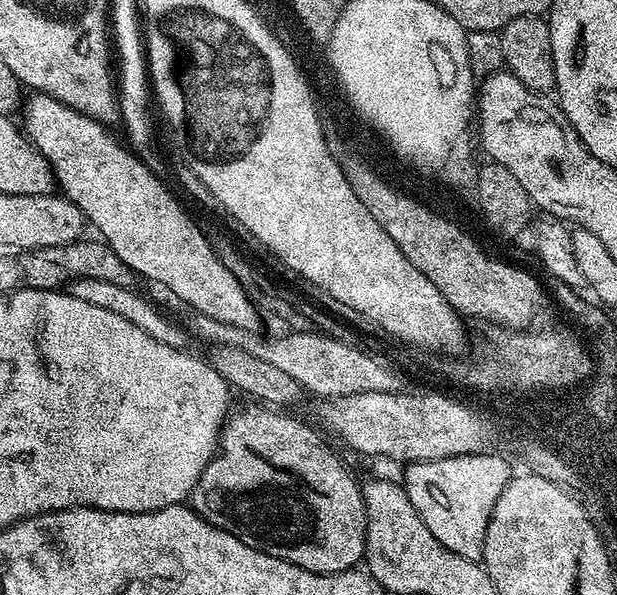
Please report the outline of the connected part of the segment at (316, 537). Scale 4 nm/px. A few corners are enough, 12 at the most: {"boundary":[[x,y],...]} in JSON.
{"boundary":[[231,410],[188,503],[305,571],[366,554],[359,480],[290,413]]}

